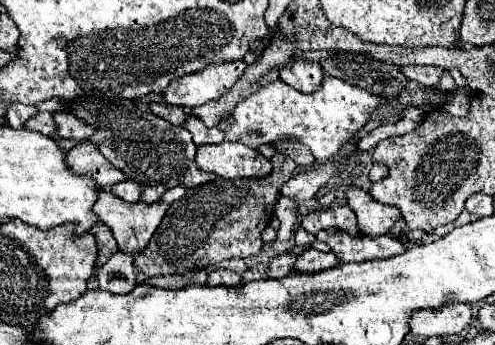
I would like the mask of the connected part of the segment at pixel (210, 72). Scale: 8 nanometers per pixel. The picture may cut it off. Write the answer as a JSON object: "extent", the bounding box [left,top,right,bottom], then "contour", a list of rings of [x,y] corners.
{"extent":[163,61,247,107],"contour":[[[239,61],[209,65],[203,71],[185,75],[183,79],[171,83],[163,93],[163,99],[165,103],[179,107],[199,107],[203,103],[215,101],[235,85],[245,67],[247,65]]]}

